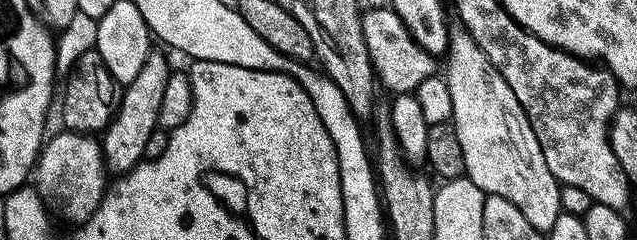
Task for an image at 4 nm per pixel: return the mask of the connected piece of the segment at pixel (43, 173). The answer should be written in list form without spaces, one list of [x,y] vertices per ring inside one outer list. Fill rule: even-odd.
[[[60,132],[46,141],[41,157],[37,160],[35,189],[41,201],[54,215],[69,222],[84,224],[92,220],[101,203],[105,201],[107,167],[105,151],[96,137],[88,134]]]

